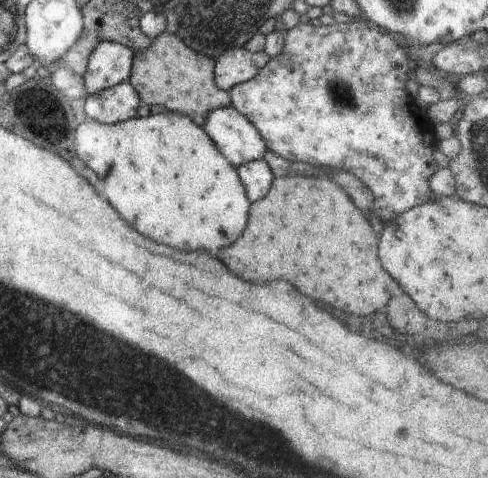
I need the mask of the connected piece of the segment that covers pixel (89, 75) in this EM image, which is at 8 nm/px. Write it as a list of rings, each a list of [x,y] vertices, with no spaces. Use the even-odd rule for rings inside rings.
[[[102,41],[92,51],[82,75],[86,98],[115,84],[128,81],[134,50],[114,41]]]

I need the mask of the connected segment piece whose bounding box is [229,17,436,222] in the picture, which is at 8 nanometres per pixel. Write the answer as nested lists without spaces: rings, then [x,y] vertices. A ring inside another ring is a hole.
[[[362,17],[355,18],[354,22],[335,23],[318,27],[310,25],[310,23],[300,22],[292,29],[284,29],[284,33],[282,52],[278,56],[272,57],[254,78],[237,84],[229,90],[231,105],[256,127],[256,130],[265,140],[267,149],[290,162],[340,168],[340,170],[346,170],[346,172],[354,174],[356,178],[362,178],[362,182],[374,194],[374,202],[372,202],[372,208],[370,208],[368,216],[376,218],[376,220],[382,220],[382,222],[394,220],[396,216],[400,216],[402,212],[410,210],[413,206],[423,205],[430,201],[430,196],[435,197],[429,185],[430,176],[436,170],[436,164],[434,164],[434,158],[432,158],[434,134],[432,134],[432,124],[430,124],[428,116],[426,114],[422,116],[422,110],[416,106],[414,98],[406,92],[406,80],[410,71],[408,59],[412,56],[407,46],[398,37],[382,31],[379,26]]]

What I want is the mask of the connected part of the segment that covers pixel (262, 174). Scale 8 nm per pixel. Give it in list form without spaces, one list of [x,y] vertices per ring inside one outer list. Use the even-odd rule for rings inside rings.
[[[262,158],[240,165],[237,167],[237,173],[251,203],[264,198],[264,194],[268,194],[274,180],[271,168]]]

